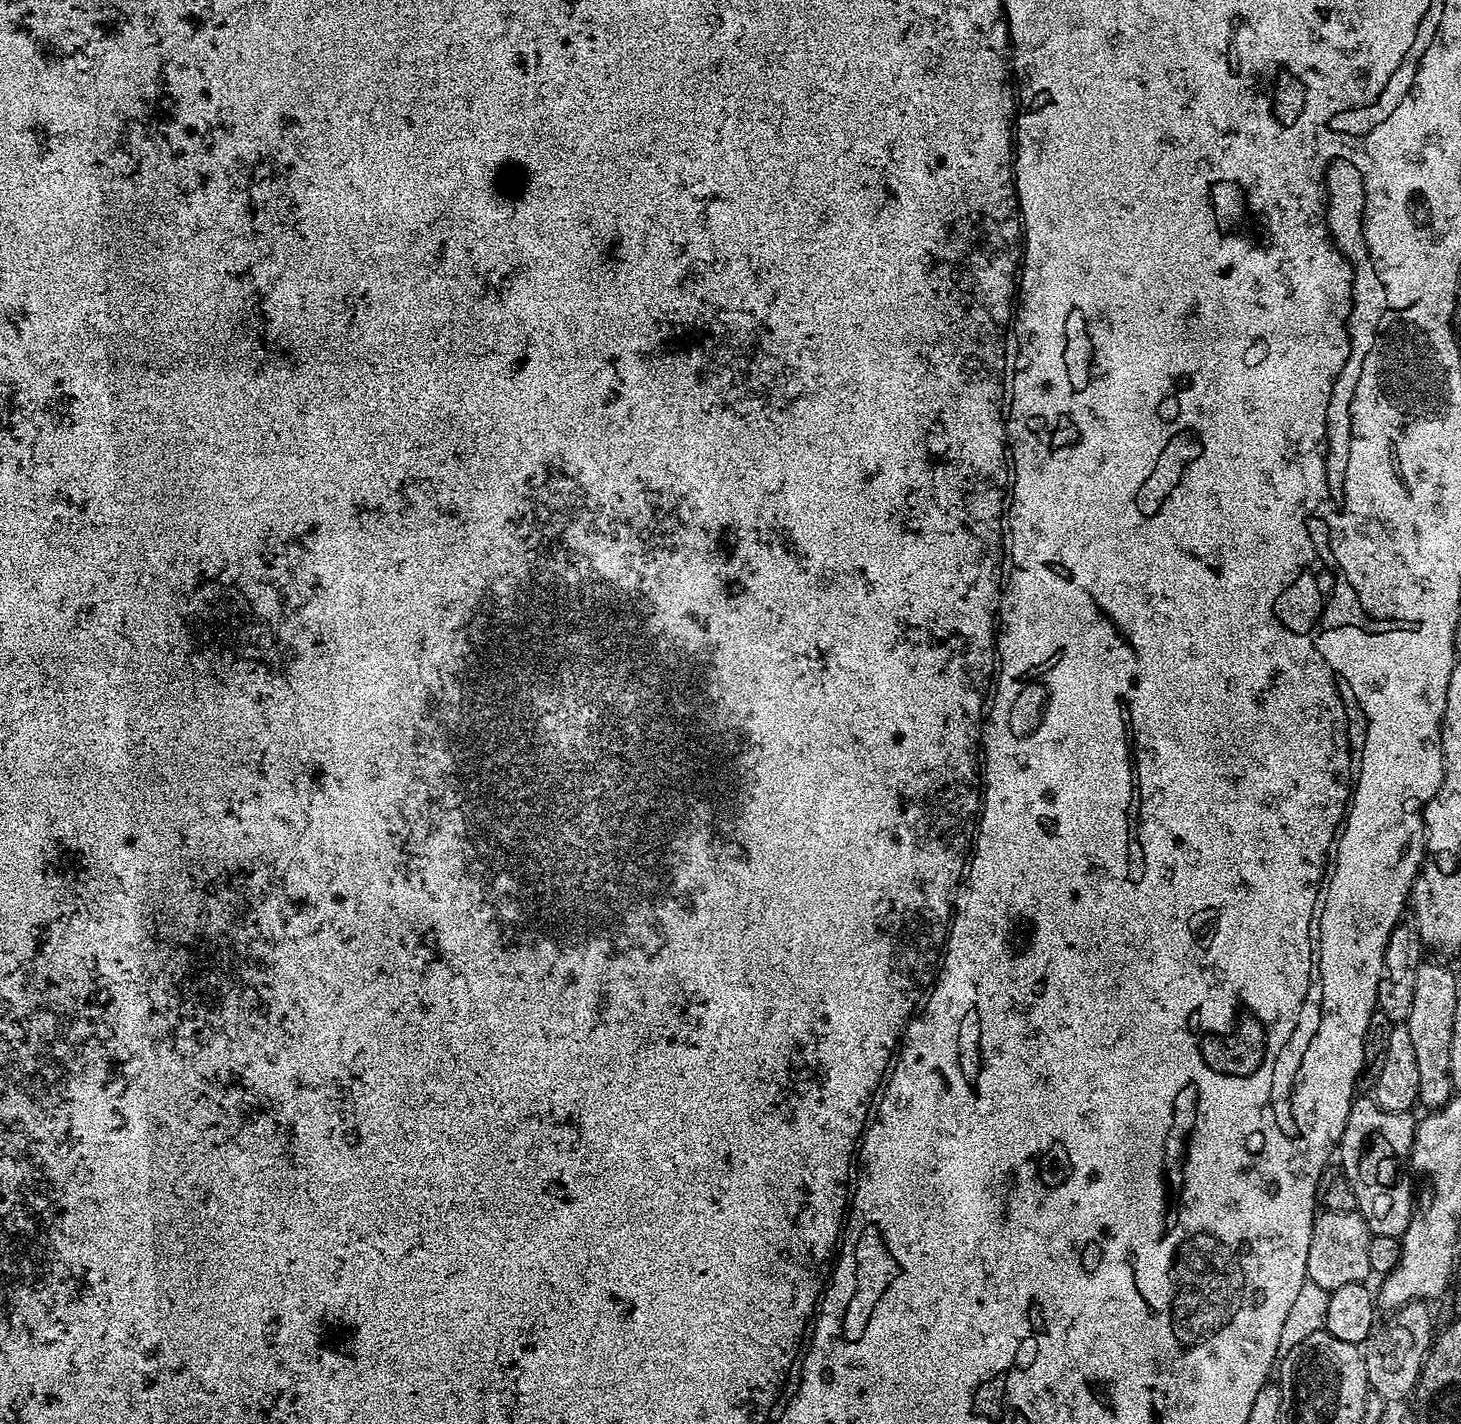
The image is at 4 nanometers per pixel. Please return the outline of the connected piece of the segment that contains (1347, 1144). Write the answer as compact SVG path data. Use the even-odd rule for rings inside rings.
M1360 1099L1353 1103L1350 1114L1346 1118L1346 1126L1340 1135L1338 1160L1340 1156L1340 1164L1344 1167L1342 1176L1343 1179L1350 1182L1350 1186L1354 1190L1356 1207L1366 1222L1369 1232L1373 1236L1399 1238L1410 1226L1414 1215L1414 1180L1408 1167L1418 1120L1412 1112L1387 1112L1376 1105L1375 1099Z

